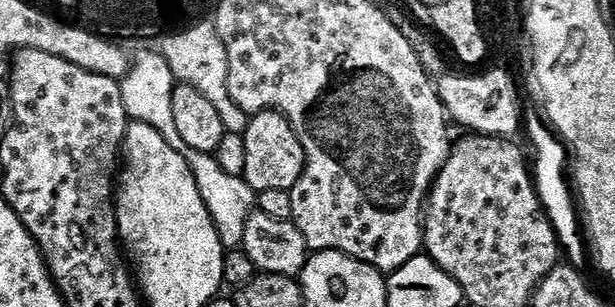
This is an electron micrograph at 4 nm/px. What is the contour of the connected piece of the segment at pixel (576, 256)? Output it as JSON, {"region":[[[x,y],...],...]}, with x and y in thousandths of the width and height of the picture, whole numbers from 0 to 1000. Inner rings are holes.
{"region":[[[873,375],[873,381],[863,384],[862,394],[859,384],[857,420],[859,407],[860,459],[873,482],[873,550],[870,537],[873,638],[880,645],[880,668],[886,681],[886,697],[891,700],[901,752],[906,756],[906,782],[917,834],[919,824],[925,834],[920,837],[924,860],[940,883],[950,879],[951,850],[954,863],[954,785],[948,769],[946,736],[941,730],[941,694],[935,678],[935,642],[928,625],[927,593],[922,586],[922,489],[917,469],[902,443],[901,423],[889,404],[885,378]]]}

